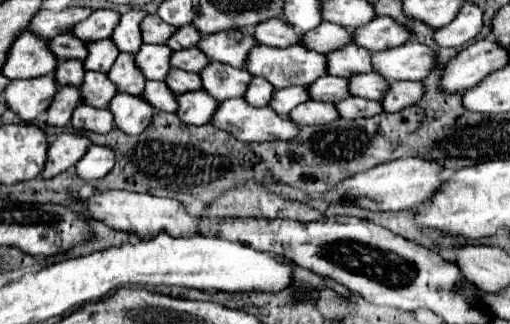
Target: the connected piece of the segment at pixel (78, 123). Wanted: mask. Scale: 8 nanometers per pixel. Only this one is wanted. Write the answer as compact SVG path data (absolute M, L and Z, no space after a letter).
M78 105L72 113L70 125L74 131L92 131L92 133L110 133L114 127L114 119L108 109L90 109L88 105Z

